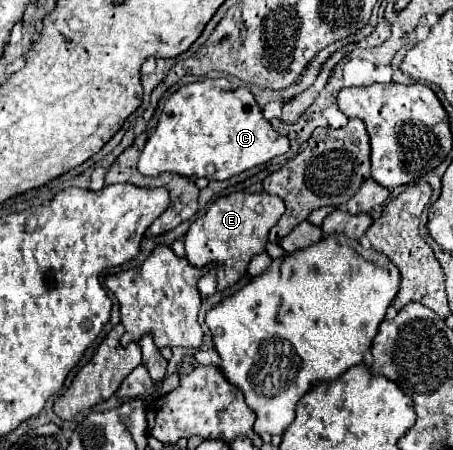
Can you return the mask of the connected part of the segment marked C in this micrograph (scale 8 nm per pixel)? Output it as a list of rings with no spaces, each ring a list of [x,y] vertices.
[[[204,79],[188,83],[174,91],[158,119],[156,131],[148,137],[138,171],[144,177],[158,177],[160,173],[176,173],[182,177],[206,177],[224,181],[250,167],[284,155],[290,143],[278,135],[262,117],[260,107],[248,87],[234,87],[228,79]]]

